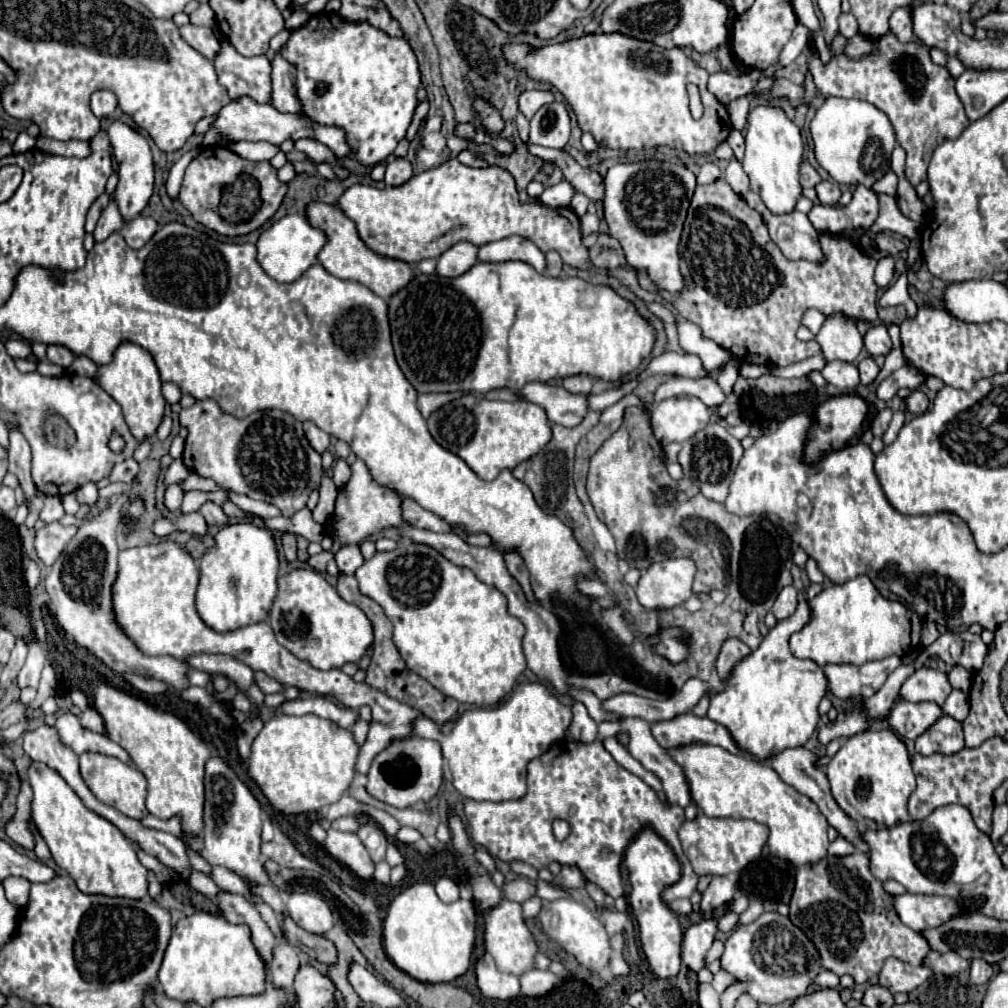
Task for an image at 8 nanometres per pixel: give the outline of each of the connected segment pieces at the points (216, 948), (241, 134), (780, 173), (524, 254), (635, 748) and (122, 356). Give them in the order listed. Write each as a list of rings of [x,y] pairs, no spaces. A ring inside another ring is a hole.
[[[197,911],[175,925],[159,981],[169,999],[197,1001],[201,1007],[209,1007],[219,997],[261,995],[267,989],[267,963],[257,953],[247,925],[233,925],[221,915]]]
[[[253,99],[231,101],[227,107],[223,107],[219,111],[219,117],[213,123],[213,127],[205,133],[203,145],[205,147],[215,145],[221,135],[227,137],[229,141],[245,139],[245,141],[267,141],[267,143],[273,143],[273,145],[281,145],[287,139],[293,139],[293,141],[297,141],[297,139],[315,139],[315,141],[327,145],[339,159],[351,157],[351,153],[353,153],[343,129],[333,127],[333,125],[321,125],[321,123],[317,123],[317,121],[313,121],[313,119],[301,115],[301,113],[283,113],[283,111],[275,109],[271,103],[259,105]]]
[[[757,105],[747,117],[747,135],[745,135],[745,159],[743,169],[751,179],[751,191],[759,193],[763,203],[775,213],[793,211],[799,195],[799,163],[803,159],[803,139],[799,127],[787,117],[781,107],[775,105]]]
[[[511,235],[507,239],[481,245],[477,259],[483,263],[523,261],[523,263],[529,263],[539,273],[543,273],[545,269],[545,255],[529,239],[523,239],[519,235]]]
[[[613,719],[613,721],[601,721],[599,723],[599,733],[597,733],[597,739],[603,741],[607,737],[619,737],[621,733],[627,733],[629,735],[629,743],[627,743],[627,751],[631,753],[631,757],[635,757],[647,771],[655,773],[661,783],[663,783],[663,789],[665,789],[665,795],[667,795],[667,801],[671,805],[679,805],[679,807],[687,807],[691,803],[691,795],[689,795],[689,787],[687,787],[687,781],[683,777],[683,771],[681,767],[667,755],[667,751],[663,747],[659,747],[659,743],[655,741],[653,733],[651,733],[651,725],[643,719]]]
[[[121,343],[113,355],[113,361],[97,369],[95,381],[121,405],[125,423],[137,441],[149,439],[157,433],[157,427],[163,419],[165,399],[161,395],[161,379],[151,353],[135,343]]]

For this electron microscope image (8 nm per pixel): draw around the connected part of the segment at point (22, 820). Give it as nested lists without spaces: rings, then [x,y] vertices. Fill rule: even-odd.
[[[27,781],[21,783],[21,793],[17,797],[17,811],[13,819],[5,825],[5,833],[21,847],[35,849],[35,835],[31,831],[31,787]]]

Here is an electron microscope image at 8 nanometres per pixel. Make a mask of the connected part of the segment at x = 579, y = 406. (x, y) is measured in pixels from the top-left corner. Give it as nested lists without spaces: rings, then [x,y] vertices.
[[[527,383],[521,391],[515,391],[521,401],[541,405],[547,411],[551,423],[561,423],[565,427],[575,427],[587,413],[587,397],[571,395],[563,387],[553,387],[547,383]]]

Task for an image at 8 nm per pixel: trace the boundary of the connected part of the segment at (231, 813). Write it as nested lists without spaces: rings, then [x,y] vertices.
[[[211,757],[205,767],[205,815],[203,815],[203,849],[201,857],[209,865],[223,865],[235,871],[251,891],[251,903],[275,933],[283,937],[279,927],[279,915],[253,891],[255,885],[269,885],[269,875],[261,863],[261,831],[268,814],[259,807],[247,785],[233,773],[233,769],[219,757]]]

